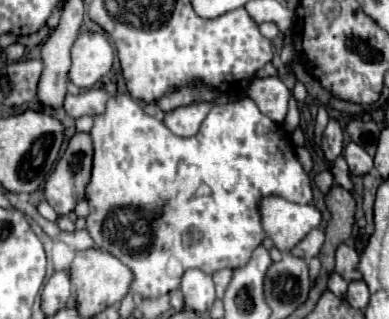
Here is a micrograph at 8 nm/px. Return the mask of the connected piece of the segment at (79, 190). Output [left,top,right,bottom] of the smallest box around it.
[44,134,92,216]

